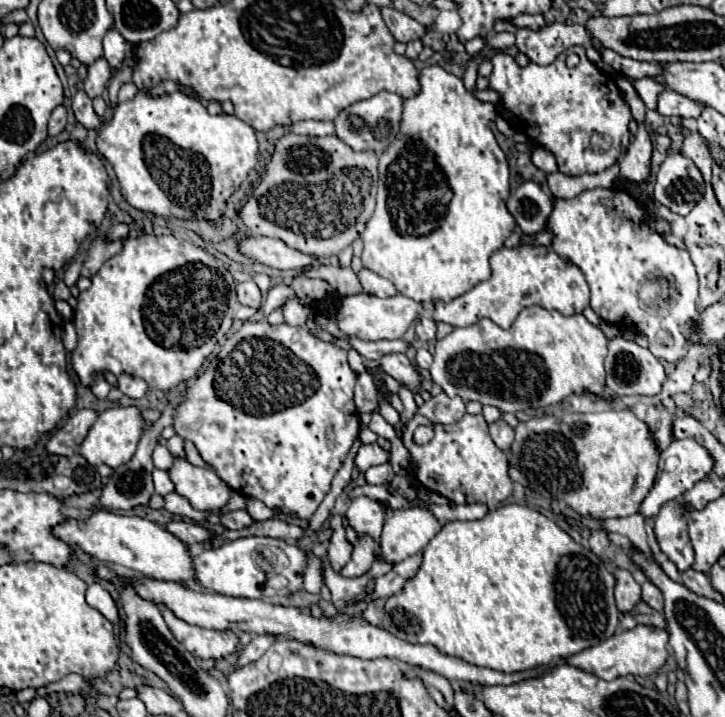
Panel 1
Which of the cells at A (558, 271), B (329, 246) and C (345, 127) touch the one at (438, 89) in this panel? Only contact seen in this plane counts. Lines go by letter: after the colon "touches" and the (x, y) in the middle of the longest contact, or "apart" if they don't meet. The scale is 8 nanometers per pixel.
A: touches (475, 284)
B: touches (375, 196)
C: touches (399, 128)

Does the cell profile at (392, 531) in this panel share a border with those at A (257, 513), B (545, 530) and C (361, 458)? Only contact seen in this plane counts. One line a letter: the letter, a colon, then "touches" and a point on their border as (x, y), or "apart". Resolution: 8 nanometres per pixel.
A: apart
B: touches (431, 536)
C: apart

